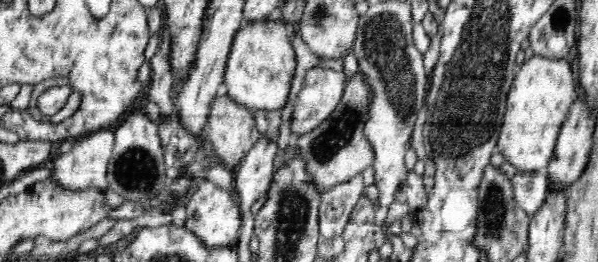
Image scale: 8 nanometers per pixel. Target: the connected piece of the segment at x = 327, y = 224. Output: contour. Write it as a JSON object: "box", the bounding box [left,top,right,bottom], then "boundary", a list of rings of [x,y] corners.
{"box":[319,165,375,239],"boundary":[[[370,165],[345,183],[338,183],[321,194],[319,201],[319,235],[325,239],[342,235],[363,189],[375,183],[373,167]]]}

